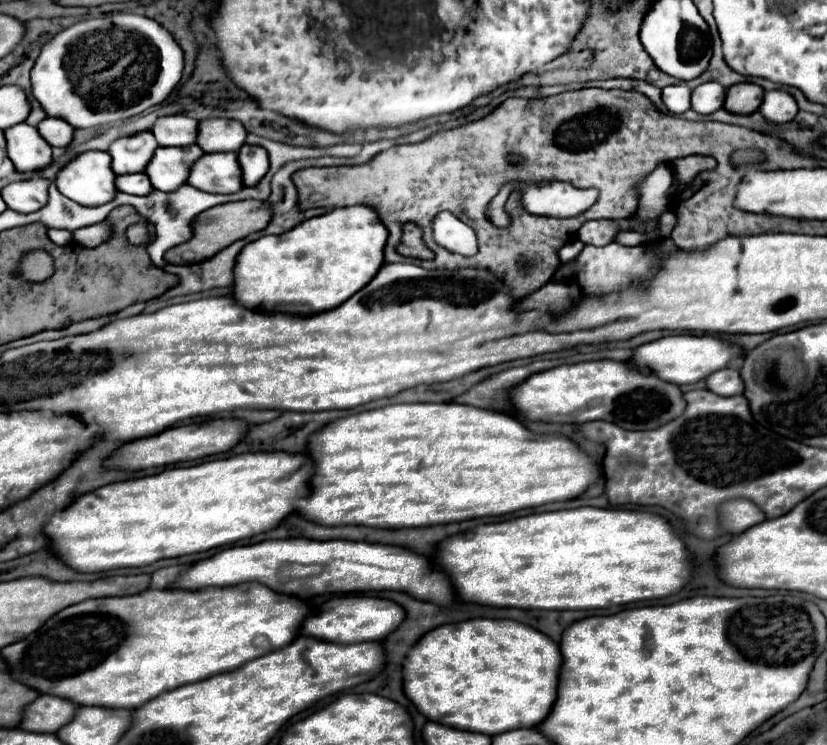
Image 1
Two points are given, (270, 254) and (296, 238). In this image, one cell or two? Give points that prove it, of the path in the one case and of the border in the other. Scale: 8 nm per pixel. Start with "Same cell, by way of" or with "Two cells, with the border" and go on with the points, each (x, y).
Same cell, by way of (285, 247)

